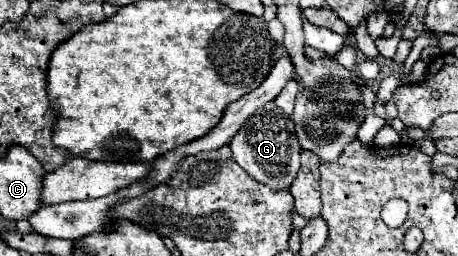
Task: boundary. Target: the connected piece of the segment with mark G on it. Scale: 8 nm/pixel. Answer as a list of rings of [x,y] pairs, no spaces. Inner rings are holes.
[[[274,102],[266,104],[252,118],[248,118],[248,122],[230,140],[230,148],[232,148],[234,160],[246,170],[246,174],[252,174],[256,182],[272,190],[290,190],[300,170],[302,148],[294,134],[294,122],[288,114],[280,112],[280,108],[276,108]]]

